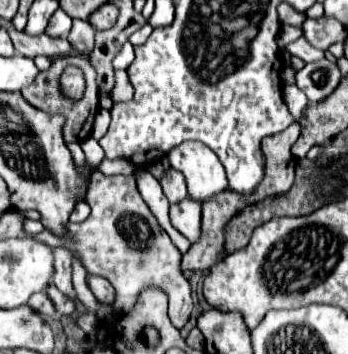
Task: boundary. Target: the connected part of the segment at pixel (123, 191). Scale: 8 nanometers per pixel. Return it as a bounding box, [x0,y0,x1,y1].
[68,171,192,327]

